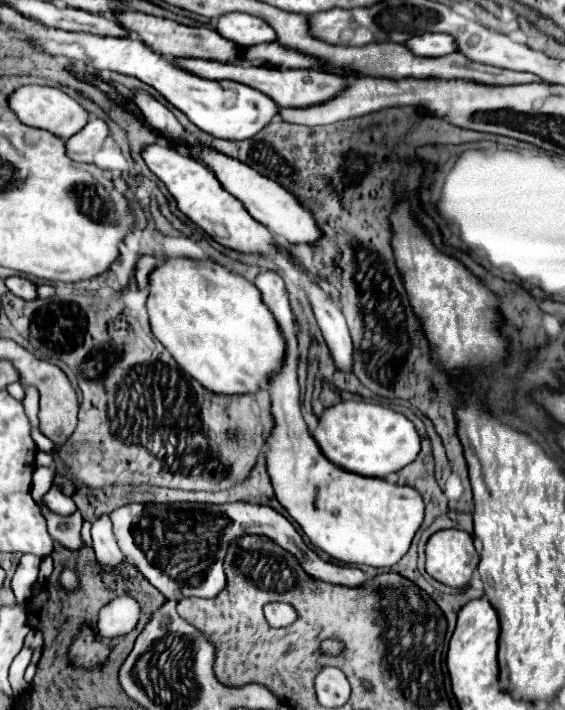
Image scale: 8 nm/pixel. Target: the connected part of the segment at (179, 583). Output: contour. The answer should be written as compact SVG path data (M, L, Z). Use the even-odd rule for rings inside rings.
M234 501L234 503L130 503L114 509L110 513L114 523L114 535L118 547L124 553L124 559L136 563L138 571L166 597L166 599L184 599L184 597L216 597L224 585L226 575L222 561L228 549L228 543L244 533L266 535L300 561L308 575L348 587L358 587L366 581L366 575L358 567L334 565L324 561L316 551L312 551L292 523L280 515L270 505Z

